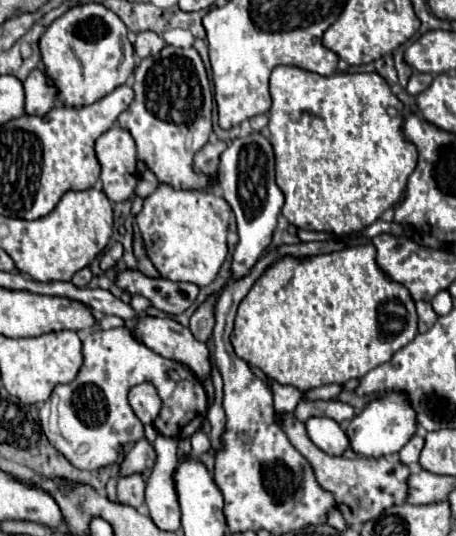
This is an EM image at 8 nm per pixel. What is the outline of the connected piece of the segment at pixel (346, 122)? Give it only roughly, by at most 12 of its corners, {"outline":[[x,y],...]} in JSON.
{"outline":[[271,73],[283,215],[359,233],[417,165],[377,73]]}

